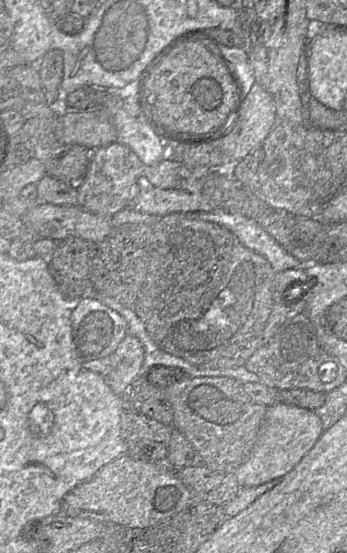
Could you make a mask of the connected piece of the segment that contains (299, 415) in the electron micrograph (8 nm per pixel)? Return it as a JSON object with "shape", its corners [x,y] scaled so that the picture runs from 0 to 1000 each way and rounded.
{"shape":[[[816,727],[769,736],[732,810],[677,852],[692,882],[738,881],[790,866],[813,866],[902,810],[931,781],[928,761],[899,741]]]}

